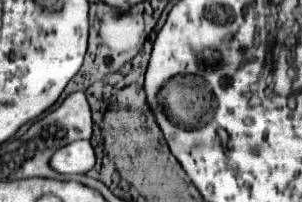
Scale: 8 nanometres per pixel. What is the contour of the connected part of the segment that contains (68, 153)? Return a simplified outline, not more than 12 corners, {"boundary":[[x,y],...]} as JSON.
{"boundary":[[90,140],[72,142],[52,156],[60,174],[84,174],[96,164]]}

